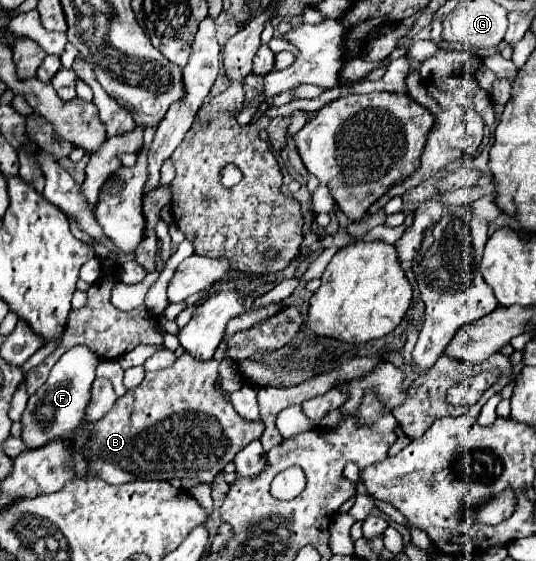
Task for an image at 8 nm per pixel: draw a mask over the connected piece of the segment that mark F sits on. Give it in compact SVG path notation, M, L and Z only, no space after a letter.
M84 345L72 347L52 367L48 381L28 399L28 407L22 415L22 425L24 425L22 439L28 445L28 449L42 447L44 443L48 443L54 437L66 437L66 439L74 441L78 477L82 477L86 473L86 463L78 455L78 449L88 439L88 433L82 431L82 419L84 419L84 409L90 399L90 385L96 379L96 375L94 375L96 367L98 367L98 357L88 347L84 347Z

